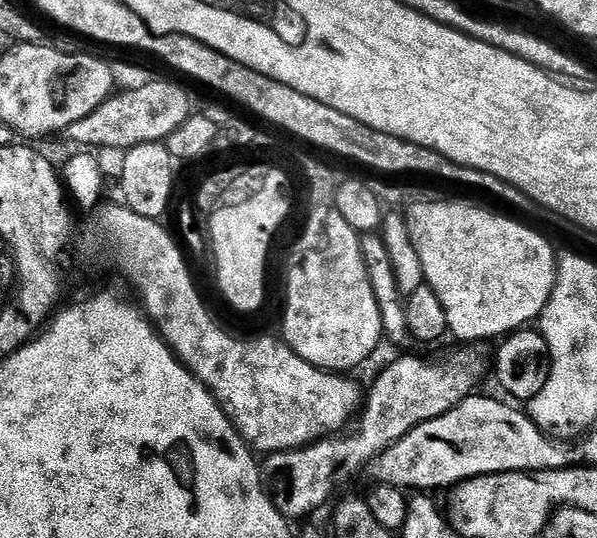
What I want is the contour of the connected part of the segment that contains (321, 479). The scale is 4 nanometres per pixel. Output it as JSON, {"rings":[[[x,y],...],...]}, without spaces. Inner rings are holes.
{"rings":[[[475,341],[462,344],[461,349],[451,353],[447,358],[435,363],[419,357],[400,356],[400,359],[389,366],[369,387],[369,402],[362,410],[363,432],[360,435],[351,435],[348,439],[344,437],[325,438],[318,443],[302,448],[298,451],[276,451],[266,456],[267,460],[262,460],[259,468],[259,476],[263,478],[263,491],[273,501],[273,505],[288,519],[303,519],[306,515],[314,513],[318,507],[323,507],[327,503],[327,498],[331,495],[331,490],[335,487],[335,479],[343,483],[358,467],[363,468],[370,464],[375,456],[379,455],[388,445],[396,443],[405,433],[409,433],[419,424],[432,420],[435,417],[443,416],[449,409],[455,408],[478,388],[477,379],[481,378],[485,369],[489,367],[489,355],[487,359],[488,347],[484,342]]]}

